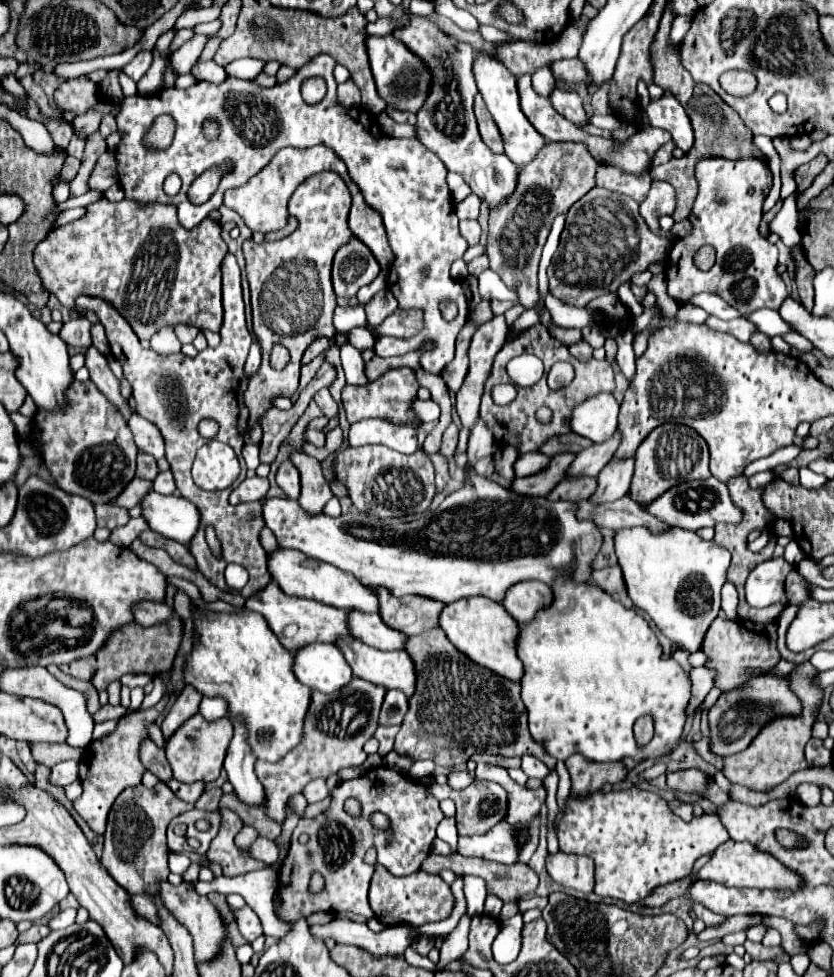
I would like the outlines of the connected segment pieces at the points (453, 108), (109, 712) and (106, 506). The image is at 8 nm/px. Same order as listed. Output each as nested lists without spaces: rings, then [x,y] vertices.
[[[413,17],[403,29],[393,31],[393,35],[405,47],[417,53],[417,57],[421,57],[421,61],[425,61],[425,67],[433,73],[429,97],[425,99],[425,105],[417,111],[415,133],[419,143],[431,149],[443,161],[447,171],[459,173],[473,189],[473,193],[479,195],[483,201],[489,201],[491,207],[505,203],[515,189],[517,165],[511,163],[507,155],[491,153],[479,137],[473,115],[473,99],[477,95],[477,85],[471,71],[475,59],[473,47],[447,35],[429,17]]]
[[[103,705],[95,715],[93,715],[93,721],[95,723],[101,723],[101,721],[109,721],[109,719],[119,719],[127,709],[121,707],[121,705]]]
[[[97,503],[95,505],[95,515],[97,515],[97,525],[107,527],[107,529],[121,527],[131,519],[127,515],[127,509],[121,509],[121,507],[111,505],[111,503]]]

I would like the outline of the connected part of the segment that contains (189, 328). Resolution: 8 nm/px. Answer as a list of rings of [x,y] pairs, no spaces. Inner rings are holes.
[[[175,325],[175,333],[177,333],[181,343],[191,343],[197,337],[199,329],[193,325]]]

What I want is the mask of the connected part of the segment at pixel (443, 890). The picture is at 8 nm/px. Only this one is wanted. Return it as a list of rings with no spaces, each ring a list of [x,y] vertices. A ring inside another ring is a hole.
[[[377,865],[369,889],[369,903],[375,917],[385,925],[401,925],[401,923],[425,925],[447,919],[455,907],[455,897],[449,885],[439,875],[417,871],[405,877],[391,877],[381,865]]]

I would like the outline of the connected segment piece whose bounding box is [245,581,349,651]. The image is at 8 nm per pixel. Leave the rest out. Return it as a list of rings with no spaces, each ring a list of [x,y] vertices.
[[[273,581],[267,585],[267,589],[261,589],[261,593],[255,593],[253,597],[249,597],[245,601],[245,607],[249,611],[261,613],[265,617],[267,625],[271,627],[271,631],[281,641],[281,645],[289,651],[297,651],[303,645],[311,645],[317,641],[319,643],[335,643],[337,637],[341,637],[341,635],[349,637],[343,609],[333,609],[329,605],[321,605],[319,601],[311,601],[311,599],[289,597]]]

